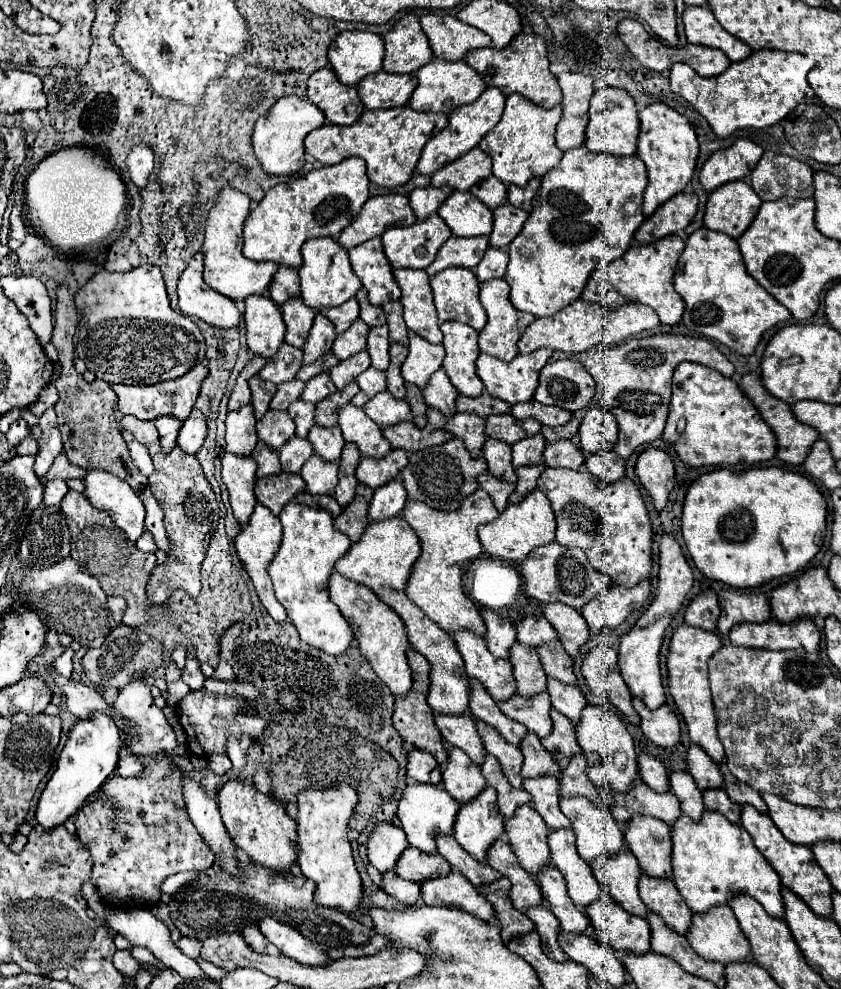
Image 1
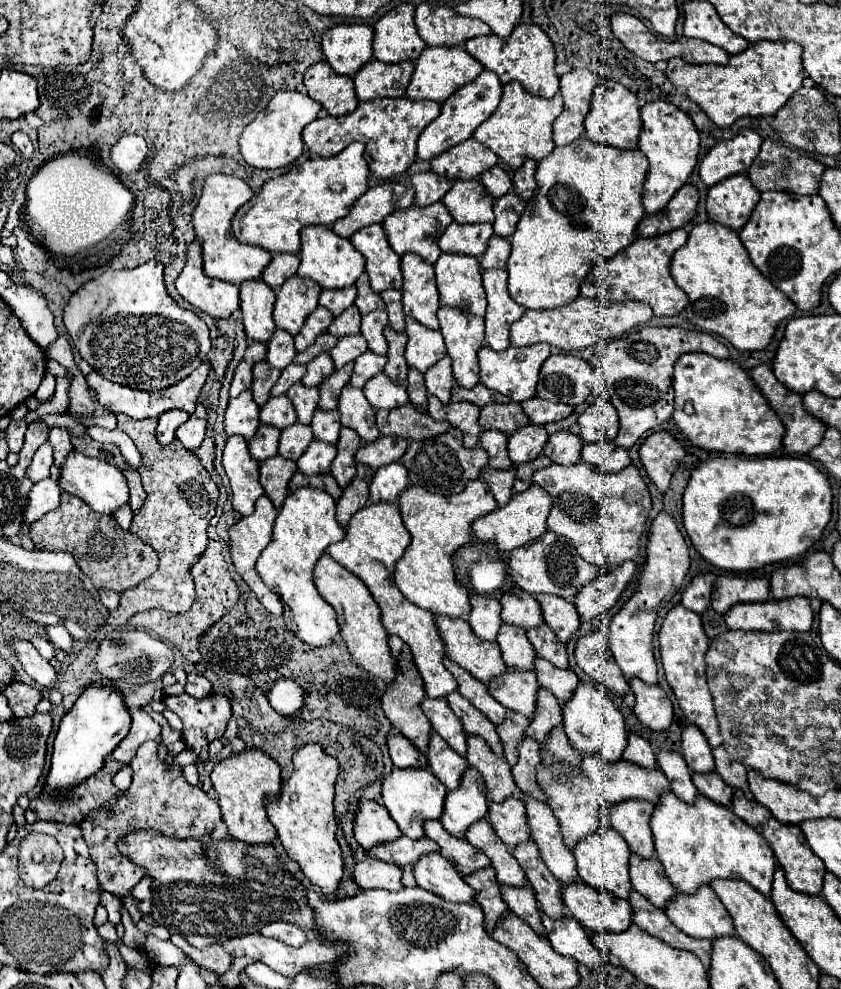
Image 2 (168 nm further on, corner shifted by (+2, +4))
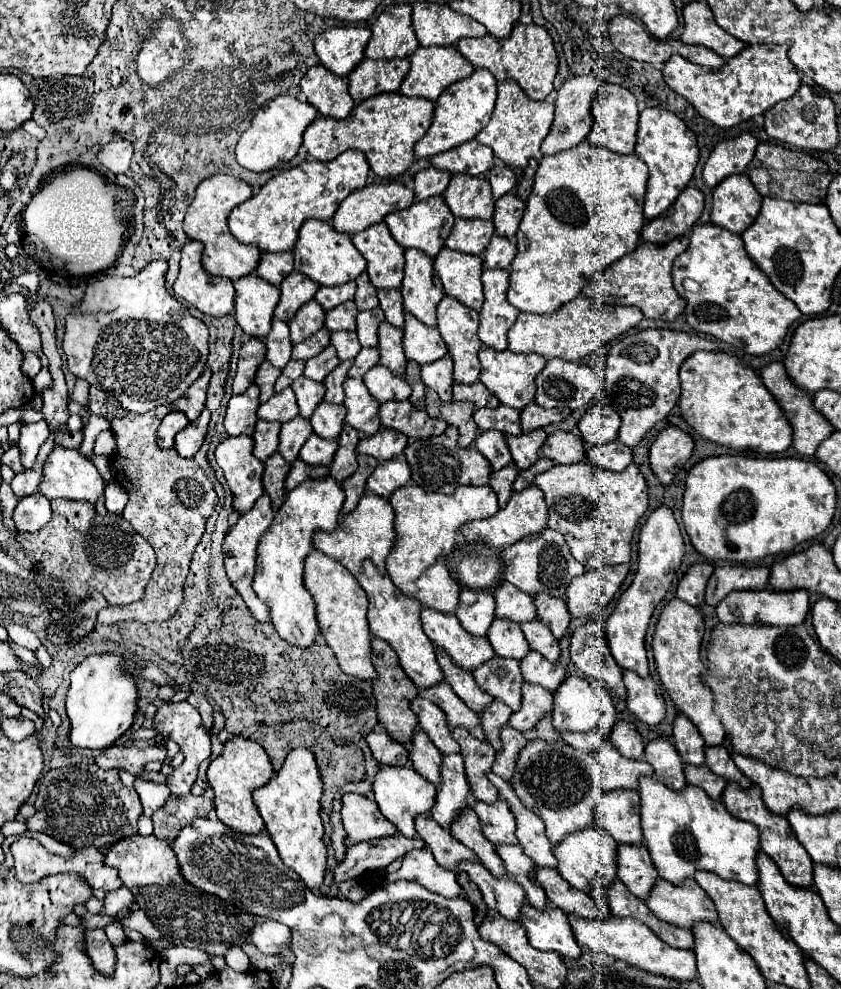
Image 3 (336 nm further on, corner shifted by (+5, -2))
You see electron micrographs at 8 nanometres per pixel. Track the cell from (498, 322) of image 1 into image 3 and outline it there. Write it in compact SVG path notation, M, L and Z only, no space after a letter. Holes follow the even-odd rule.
M483 270L483 286L485 286L485 304L479 312L479 330L477 336L481 342L489 348L495 350L505 350L507 348L507 330L513 326L513 322L519 316L519 310L507 302L507 288L509 288L509 270Z

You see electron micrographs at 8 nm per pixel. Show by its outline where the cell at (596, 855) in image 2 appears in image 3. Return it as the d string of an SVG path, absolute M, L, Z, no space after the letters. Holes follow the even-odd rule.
M587 826L587 830L579 830L575 834L569 834L567 838L563 838L563 842L559 842L559 846L553 848L553 854L557 858L557 870L559 874L573 886L579 888L583 892L591 892L593 888L593 878L601 876L601 884L609 886L611 880L615 878L617 872L617 842L611 838L611 834L607 834L607 830L603 830L603 826Z

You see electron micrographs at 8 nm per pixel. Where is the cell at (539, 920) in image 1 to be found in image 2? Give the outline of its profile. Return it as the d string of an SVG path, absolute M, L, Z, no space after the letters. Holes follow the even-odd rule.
M500 884L500 892L502 892L502 898L506 900L508 908L518 918L526 920L530 924L530 928L534 932L538 932L538 936L546 936L544 926L542 926L542 918L540 918L540 908L538 908L538 902L536 902L534 892L532 892L530 886L512 888L512 886L502 886Z

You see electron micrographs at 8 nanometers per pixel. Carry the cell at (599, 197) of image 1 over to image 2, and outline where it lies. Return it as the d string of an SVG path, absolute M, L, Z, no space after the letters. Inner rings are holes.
M578 138L568 146L554 148L552 154L538 162L536 192L522 212L514 236L510 236L512 254L508 258L508 290L524 308L546 310L566 306L580 294L580 284L588 270L616 256L636 238L636 224L644 216L642 184L648 172L648 160L640 150L620 150L608 144L596 144Z

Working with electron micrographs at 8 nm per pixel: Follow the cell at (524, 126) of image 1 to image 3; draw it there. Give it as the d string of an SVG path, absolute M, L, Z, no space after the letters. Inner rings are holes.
M515 80L499 82L497 86L497 104L491 114L489 124L475 136L479 144L485 144L493 150L493 154L503 160L511 168L525 168L531 158L541 160L541 142L545 134L549 132L549 126L553 122L553 108L555 108L555 96L551 94L545 100L531 100L521 90L521 86Z

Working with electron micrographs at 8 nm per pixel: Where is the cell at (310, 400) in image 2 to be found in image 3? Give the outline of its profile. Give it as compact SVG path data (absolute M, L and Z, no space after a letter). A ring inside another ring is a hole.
M301 376L291 384L291 388L293 388L295 396L297 396L299 414L303 418L311 418L313 410L317 408L317 404L323 402L323 394L325 394L323 382L315 382L315 380L309 380L309 378Z

